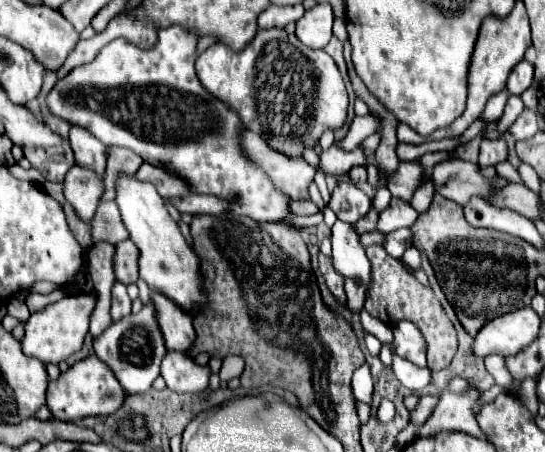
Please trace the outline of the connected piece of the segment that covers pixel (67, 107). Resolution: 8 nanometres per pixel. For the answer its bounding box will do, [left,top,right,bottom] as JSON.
[47,25,289,221]

